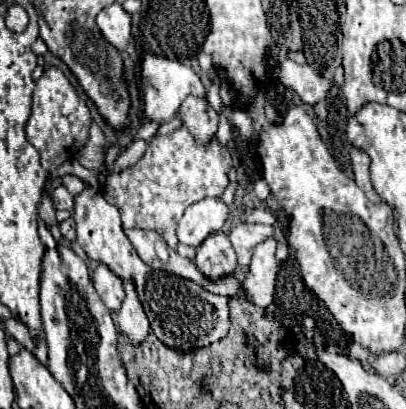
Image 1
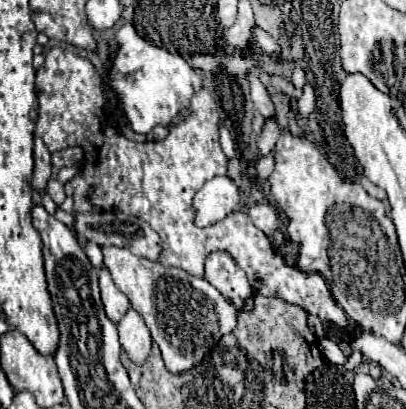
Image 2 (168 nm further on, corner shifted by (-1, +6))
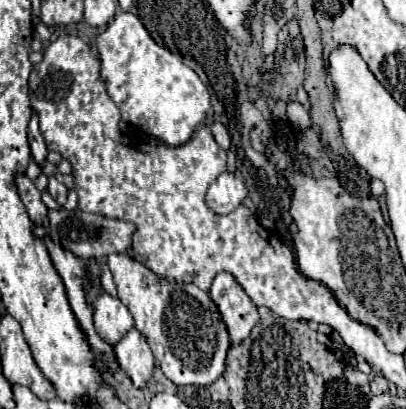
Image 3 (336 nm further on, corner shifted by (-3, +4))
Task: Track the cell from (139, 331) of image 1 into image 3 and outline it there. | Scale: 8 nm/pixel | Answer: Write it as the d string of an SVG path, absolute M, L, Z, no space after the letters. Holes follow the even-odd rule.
M132 327L114 347L118 365L130 375L136 387L144 387L154 371L154 355L148 347L148 339Z

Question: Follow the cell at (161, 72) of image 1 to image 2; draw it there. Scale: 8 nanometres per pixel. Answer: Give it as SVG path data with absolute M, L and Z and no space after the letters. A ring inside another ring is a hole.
M124 23L114 33L114 41L118 43L118 51L112 69L108 71L110 89L120 99L132 129L136 133L148 133L156 125L168 127L184 109L190 107L194 93L202 89L200 73L192 69L178 53L174 55L138 37L132 23Z

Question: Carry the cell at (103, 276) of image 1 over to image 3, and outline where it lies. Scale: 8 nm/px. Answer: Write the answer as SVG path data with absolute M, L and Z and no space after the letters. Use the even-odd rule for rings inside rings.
M102 291L94 303L94 327L108 343L116 345L118 339L134 327L134 319L118 297Z

